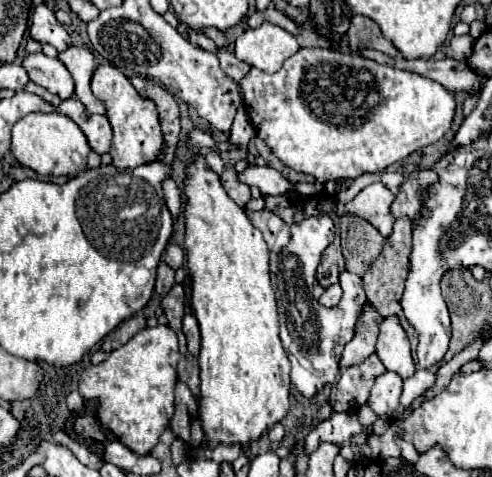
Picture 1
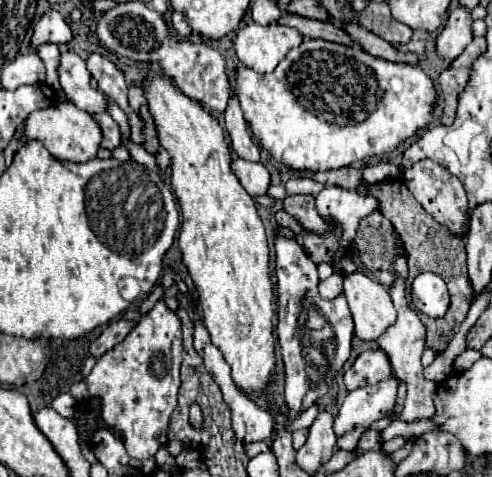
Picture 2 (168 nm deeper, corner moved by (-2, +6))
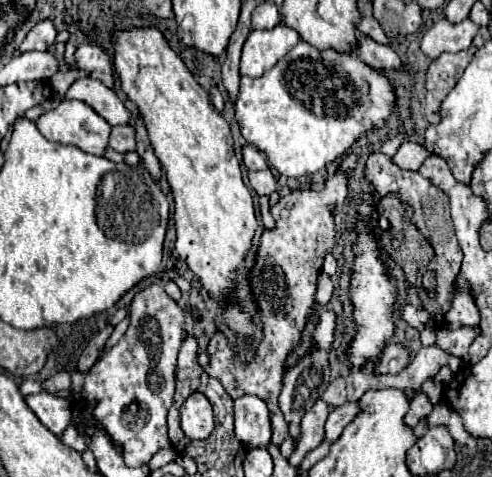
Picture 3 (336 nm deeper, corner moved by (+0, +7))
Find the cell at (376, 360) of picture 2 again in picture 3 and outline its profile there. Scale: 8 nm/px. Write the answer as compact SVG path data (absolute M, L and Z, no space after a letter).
M389 343L381 361L375 363L375 373L399 373L409 363L409 351L401 343Z

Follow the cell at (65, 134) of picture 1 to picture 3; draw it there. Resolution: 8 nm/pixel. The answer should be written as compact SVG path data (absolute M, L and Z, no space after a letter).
M63 99L59 107L47 111L37 119L37 129L41 135L53 143L63 143L63 145L77 145L79 149L93 153L93 155L103 155L109 143L109 133L111 125L95 113L95 109L83 101L77 99Z

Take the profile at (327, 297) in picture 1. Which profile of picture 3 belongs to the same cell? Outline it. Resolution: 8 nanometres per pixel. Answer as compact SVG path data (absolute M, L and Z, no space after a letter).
M321 273L319 275L319 281L317 281L317 295L315 295L315 301L319 305L327 305L327 301L331 299L331 293L333 293L333 283L329 279L329 275Z

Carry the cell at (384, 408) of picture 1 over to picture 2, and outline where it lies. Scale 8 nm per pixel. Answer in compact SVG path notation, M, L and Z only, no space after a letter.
M391 376L373 386L369 384L359 390L349 392L345 402L341 404L339 416L335 418L336 437L343 436L355 426L367 428L371 422L391 412L397 400L397 388L399 388L399 380Z

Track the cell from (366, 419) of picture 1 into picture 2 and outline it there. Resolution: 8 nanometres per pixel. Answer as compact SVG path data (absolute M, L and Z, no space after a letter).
M355 426L351 432L347 432L347 434L343 434L341 438L337 438L337 446L339 446L341 450L353 450L353 448L357 448L363 432L365 432L363 426Z

